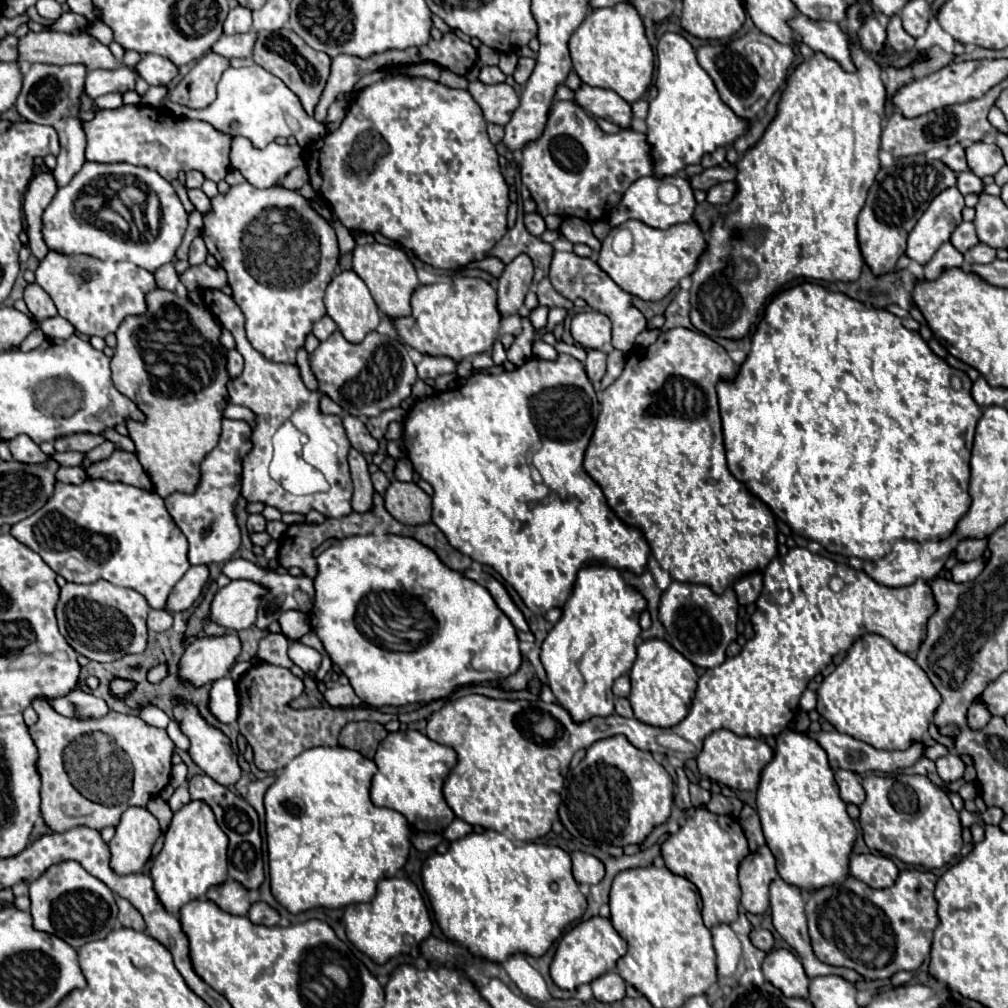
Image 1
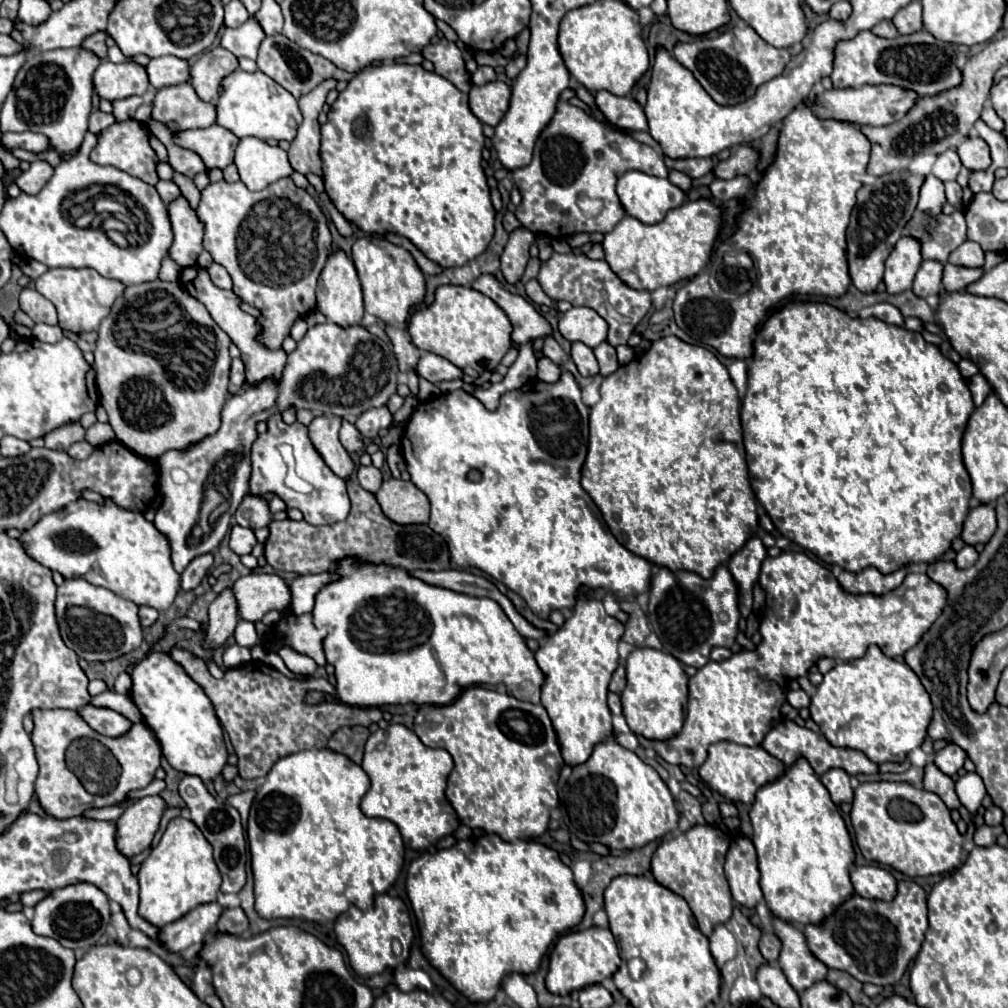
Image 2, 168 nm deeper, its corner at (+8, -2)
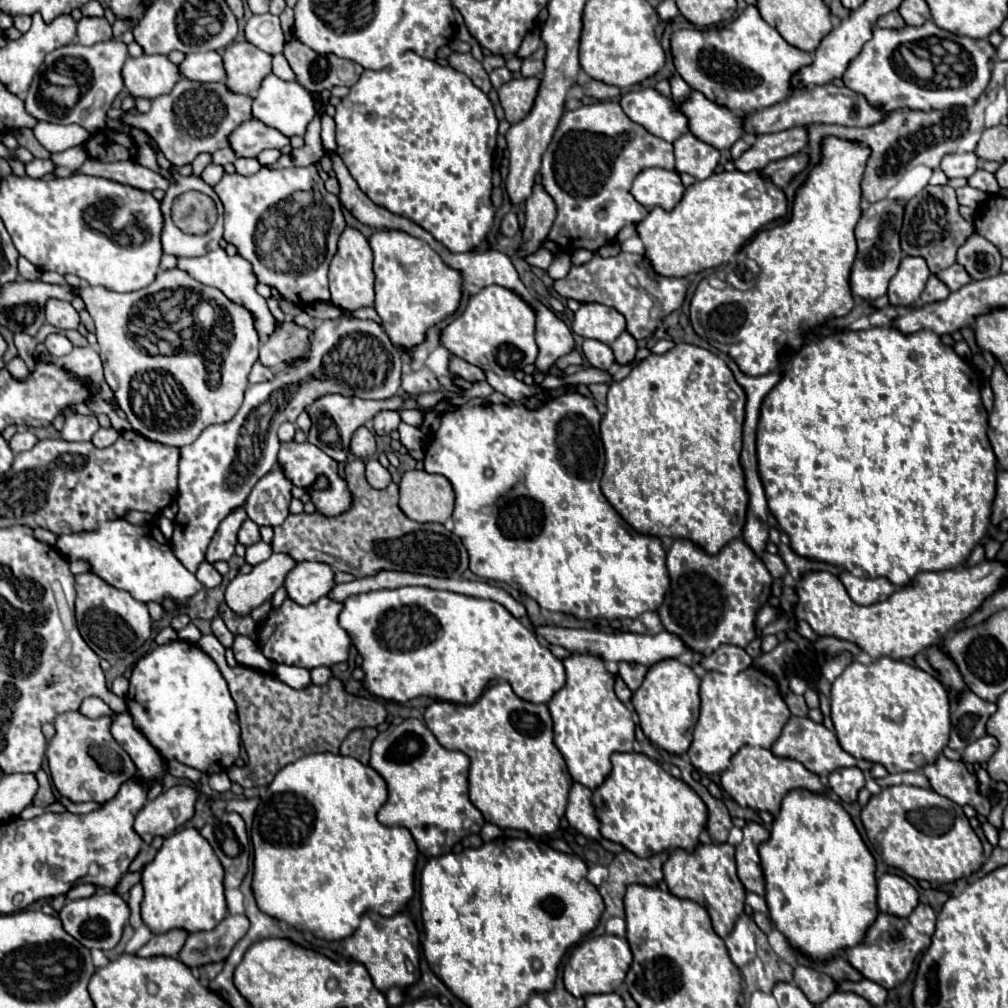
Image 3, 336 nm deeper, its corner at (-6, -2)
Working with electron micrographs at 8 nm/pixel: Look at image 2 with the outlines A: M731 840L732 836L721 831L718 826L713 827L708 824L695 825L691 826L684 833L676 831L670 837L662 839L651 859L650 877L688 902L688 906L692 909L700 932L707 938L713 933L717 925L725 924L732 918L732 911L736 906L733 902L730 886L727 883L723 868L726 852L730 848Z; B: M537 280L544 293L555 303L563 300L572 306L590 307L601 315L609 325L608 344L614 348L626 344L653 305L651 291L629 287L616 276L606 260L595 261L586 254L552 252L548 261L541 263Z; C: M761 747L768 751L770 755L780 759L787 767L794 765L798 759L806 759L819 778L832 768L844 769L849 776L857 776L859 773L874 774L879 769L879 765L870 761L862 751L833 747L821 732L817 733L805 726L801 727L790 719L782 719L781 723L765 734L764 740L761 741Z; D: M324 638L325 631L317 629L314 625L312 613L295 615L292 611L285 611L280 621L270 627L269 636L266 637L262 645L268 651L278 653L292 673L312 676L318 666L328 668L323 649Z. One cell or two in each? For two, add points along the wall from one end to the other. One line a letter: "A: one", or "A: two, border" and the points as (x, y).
A: one
B: one
C: one
D: two, border (279, 653), (286, 645), (297, 652), (309, 656), (318, 665)

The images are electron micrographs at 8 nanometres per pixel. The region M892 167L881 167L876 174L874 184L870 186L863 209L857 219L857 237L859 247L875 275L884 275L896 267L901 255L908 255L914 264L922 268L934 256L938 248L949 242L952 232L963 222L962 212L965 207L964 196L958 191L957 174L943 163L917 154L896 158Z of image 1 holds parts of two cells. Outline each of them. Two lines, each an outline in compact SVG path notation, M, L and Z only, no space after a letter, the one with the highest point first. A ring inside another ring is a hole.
M924 154L895 160L892 167L881 167L876 174L857 219L859 247L865 264L869 265L875 275L884 275L896 267L898 258L907 249L908 234L926 212L929 203L941 191L957 185L957 174L943 161L928 159Z
M957 187L941 191L929 203L914 229L908 234L905 254L922 268L938 248L949 242L952 232L963 222L964 196Z

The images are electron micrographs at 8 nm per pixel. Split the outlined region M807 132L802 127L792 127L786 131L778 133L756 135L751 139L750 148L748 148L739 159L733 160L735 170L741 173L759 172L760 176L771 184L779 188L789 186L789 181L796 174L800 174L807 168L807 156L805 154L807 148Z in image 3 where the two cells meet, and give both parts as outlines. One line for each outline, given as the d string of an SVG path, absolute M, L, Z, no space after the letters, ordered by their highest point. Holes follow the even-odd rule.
M792 127L778 133L756 135L739 159L733 160L735 170L741 173L761 172L773 161L792 157L806 151L807 132L802 127Z
M803 151L794 154L792 157L773 161L761 170L759 174L765 180L771 181L771 184L782 189L789 186L789 181L796 174L800 174L801 171L807 168L807 165L807 156L805 151Z

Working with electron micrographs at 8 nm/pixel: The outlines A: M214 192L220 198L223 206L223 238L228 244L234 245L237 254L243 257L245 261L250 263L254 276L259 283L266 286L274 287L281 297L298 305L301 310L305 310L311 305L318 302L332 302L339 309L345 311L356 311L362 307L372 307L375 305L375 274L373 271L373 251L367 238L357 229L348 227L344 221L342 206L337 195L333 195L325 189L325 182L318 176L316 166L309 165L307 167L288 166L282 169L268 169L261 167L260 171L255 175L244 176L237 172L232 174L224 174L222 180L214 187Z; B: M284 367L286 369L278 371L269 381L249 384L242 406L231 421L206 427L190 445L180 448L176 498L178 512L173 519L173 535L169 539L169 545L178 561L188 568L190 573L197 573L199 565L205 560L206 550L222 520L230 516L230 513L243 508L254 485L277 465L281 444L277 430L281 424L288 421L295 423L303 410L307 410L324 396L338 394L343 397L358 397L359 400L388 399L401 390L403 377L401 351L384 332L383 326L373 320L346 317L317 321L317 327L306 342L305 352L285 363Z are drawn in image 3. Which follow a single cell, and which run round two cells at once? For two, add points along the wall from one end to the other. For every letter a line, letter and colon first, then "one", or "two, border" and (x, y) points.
A: two, border (347, 226), (339, 235), (335, 253), (329, 263), (327, 272), (330, 293), (329, 301)
B: one

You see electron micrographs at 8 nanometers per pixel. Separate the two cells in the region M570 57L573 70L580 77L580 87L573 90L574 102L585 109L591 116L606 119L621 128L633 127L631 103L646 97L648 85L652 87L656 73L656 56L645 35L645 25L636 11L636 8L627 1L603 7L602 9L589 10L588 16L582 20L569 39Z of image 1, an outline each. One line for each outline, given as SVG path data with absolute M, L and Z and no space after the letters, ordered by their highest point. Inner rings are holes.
M627 1L614 5L614 7L603 7L602 9L589 10L588 16L582 20L569 39L570 57L572 58L573 70L580 77L581 83L591 87L601 87L615 91L628 102L635 103L646 97L648 85L652 87L654 74L656 73L656 56L645 35L645 25L636 11L636 8Z
M581 83L573 92L574 102L591 116L606 119L624 129L633 127L631 104L624 101L615 91Z

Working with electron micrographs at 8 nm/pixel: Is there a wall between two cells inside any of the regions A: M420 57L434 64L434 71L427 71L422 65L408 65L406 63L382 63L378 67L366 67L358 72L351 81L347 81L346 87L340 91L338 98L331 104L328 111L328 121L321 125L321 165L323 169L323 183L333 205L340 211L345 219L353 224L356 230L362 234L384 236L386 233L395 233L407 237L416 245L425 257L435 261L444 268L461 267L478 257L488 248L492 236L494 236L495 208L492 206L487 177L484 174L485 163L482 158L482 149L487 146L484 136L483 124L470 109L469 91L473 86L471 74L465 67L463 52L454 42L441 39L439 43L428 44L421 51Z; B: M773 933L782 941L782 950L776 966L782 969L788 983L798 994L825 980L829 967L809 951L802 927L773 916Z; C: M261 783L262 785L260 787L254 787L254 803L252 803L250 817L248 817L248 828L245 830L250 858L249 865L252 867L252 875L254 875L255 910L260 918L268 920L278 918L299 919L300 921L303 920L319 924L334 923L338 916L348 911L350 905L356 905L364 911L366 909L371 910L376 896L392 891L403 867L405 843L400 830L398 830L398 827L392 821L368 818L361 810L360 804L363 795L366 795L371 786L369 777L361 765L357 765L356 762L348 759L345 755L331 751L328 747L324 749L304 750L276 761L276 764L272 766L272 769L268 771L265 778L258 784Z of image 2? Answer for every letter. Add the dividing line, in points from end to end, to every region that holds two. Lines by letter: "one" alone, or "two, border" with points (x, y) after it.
A: two, border (434, 72), (447, 78), (464, 93), (468, 94)
B: one
C: one

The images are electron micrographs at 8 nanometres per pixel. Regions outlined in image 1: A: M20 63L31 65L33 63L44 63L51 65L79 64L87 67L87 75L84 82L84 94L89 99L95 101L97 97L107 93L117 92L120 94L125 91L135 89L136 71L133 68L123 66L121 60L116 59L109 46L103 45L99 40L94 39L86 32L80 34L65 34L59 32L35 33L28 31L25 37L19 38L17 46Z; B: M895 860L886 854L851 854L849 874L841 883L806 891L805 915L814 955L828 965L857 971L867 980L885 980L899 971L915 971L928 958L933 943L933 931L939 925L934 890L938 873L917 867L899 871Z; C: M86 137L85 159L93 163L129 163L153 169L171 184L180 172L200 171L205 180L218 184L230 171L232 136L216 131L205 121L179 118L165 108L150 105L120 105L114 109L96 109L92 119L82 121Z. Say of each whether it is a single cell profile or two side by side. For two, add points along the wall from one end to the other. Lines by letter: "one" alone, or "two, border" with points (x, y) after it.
A: two, border (122, 66), (114, 69), (93, 68), (87, 70)
B: two, border (899, 871), (895, 880), (889, 886), (883, 888), (870, 886), (849, 874)
C: one

